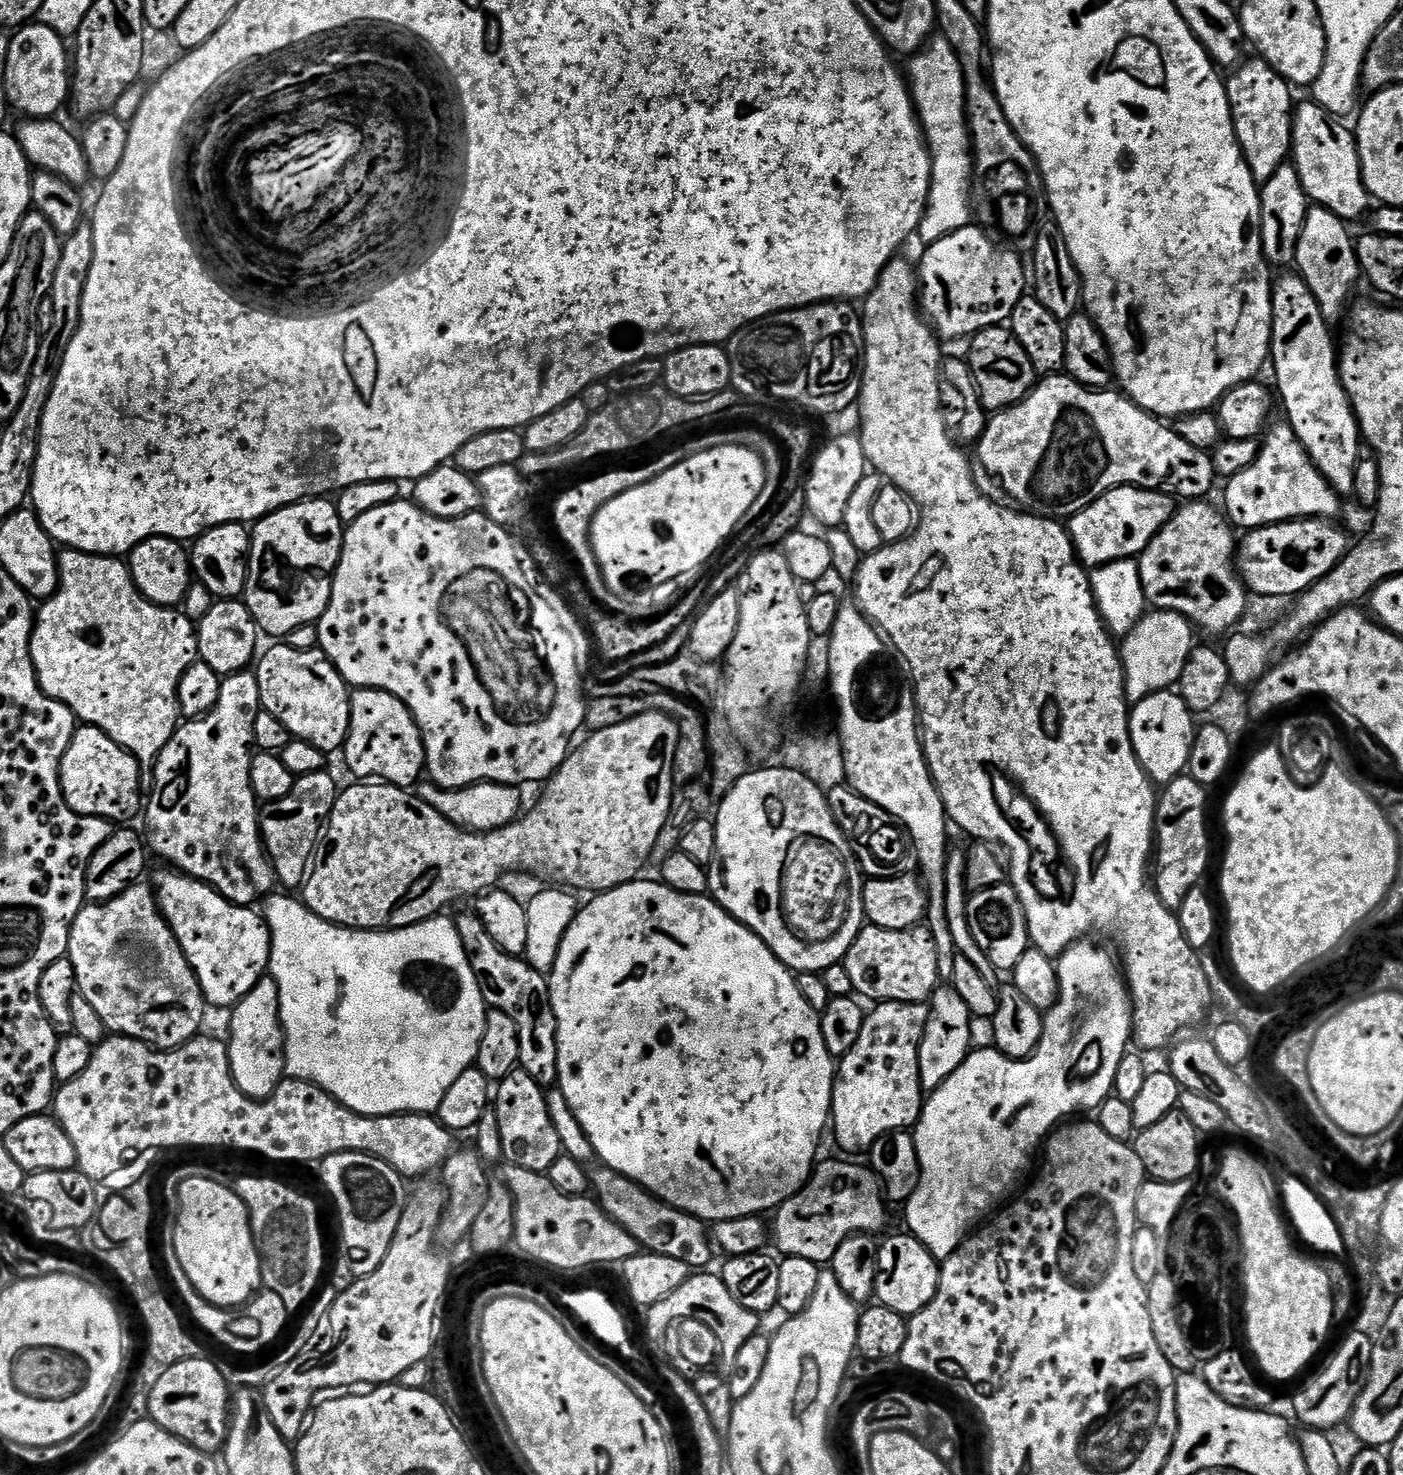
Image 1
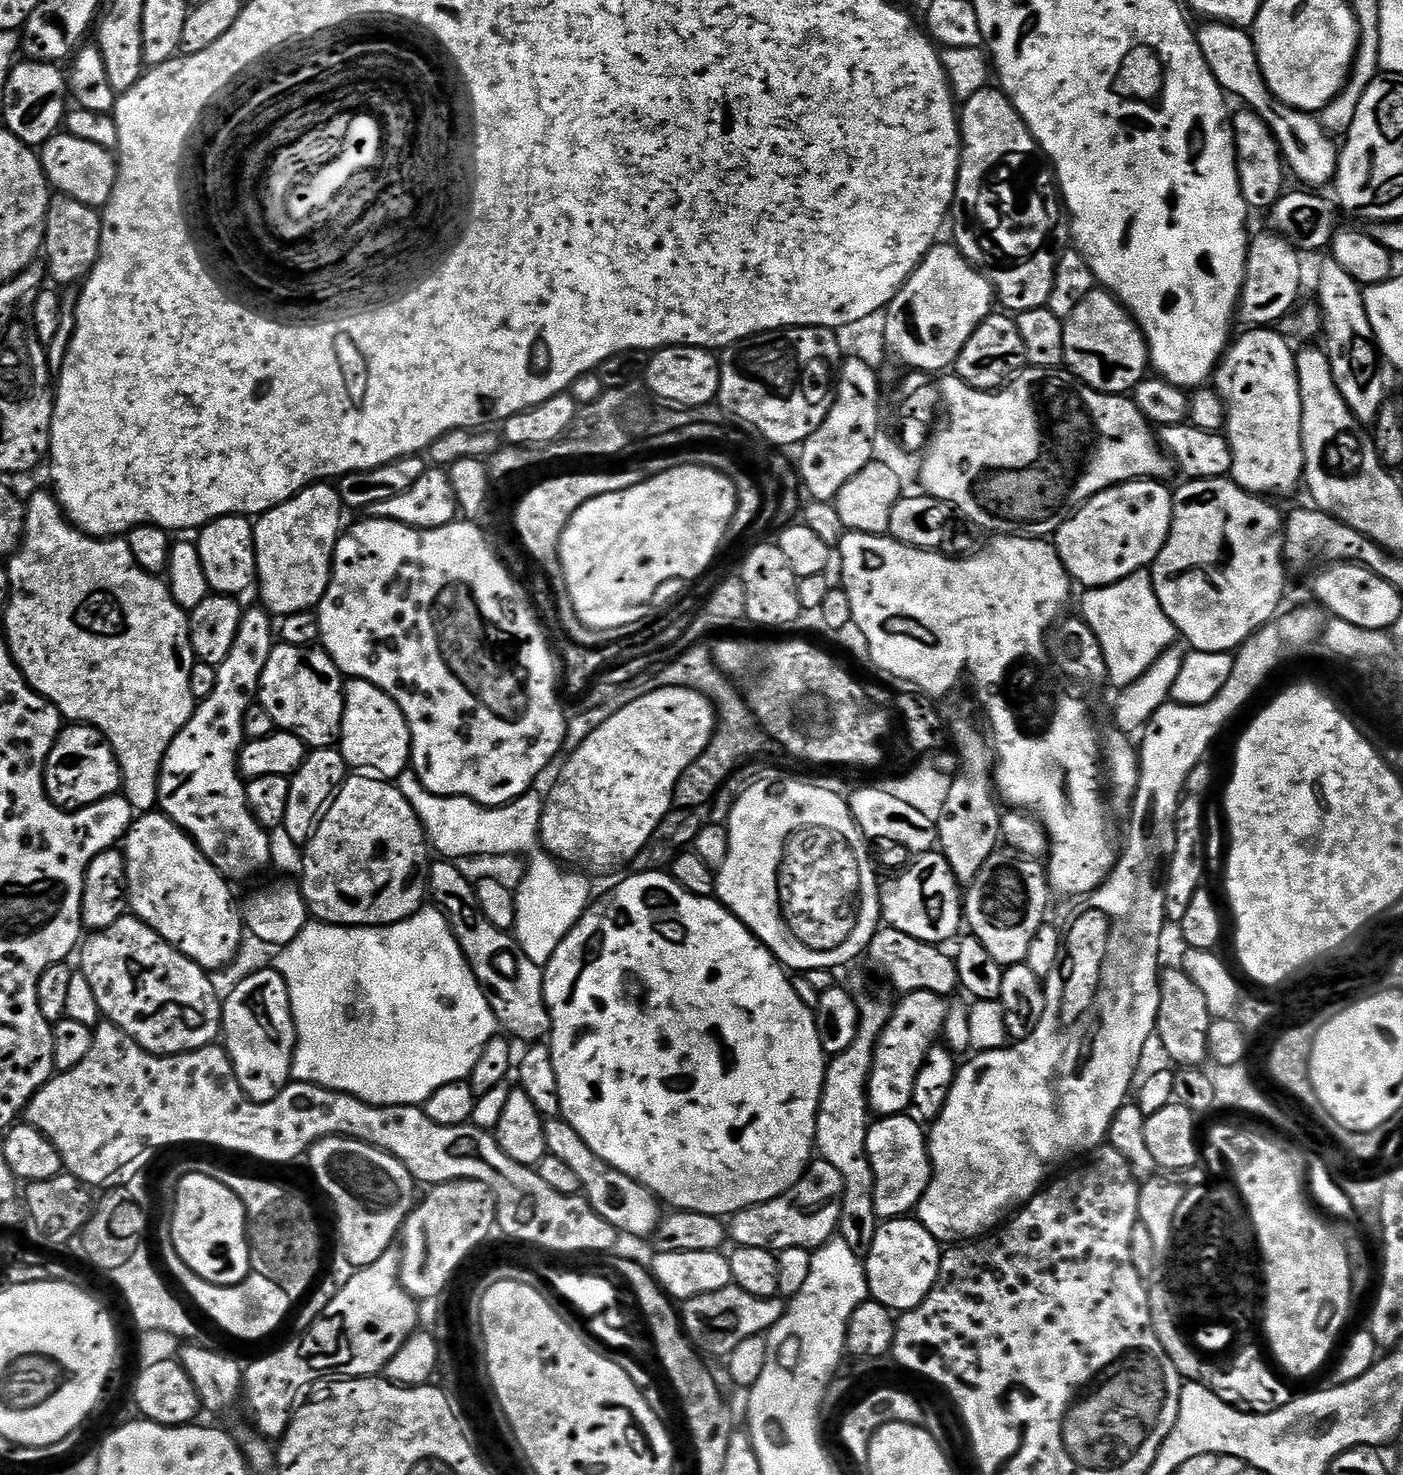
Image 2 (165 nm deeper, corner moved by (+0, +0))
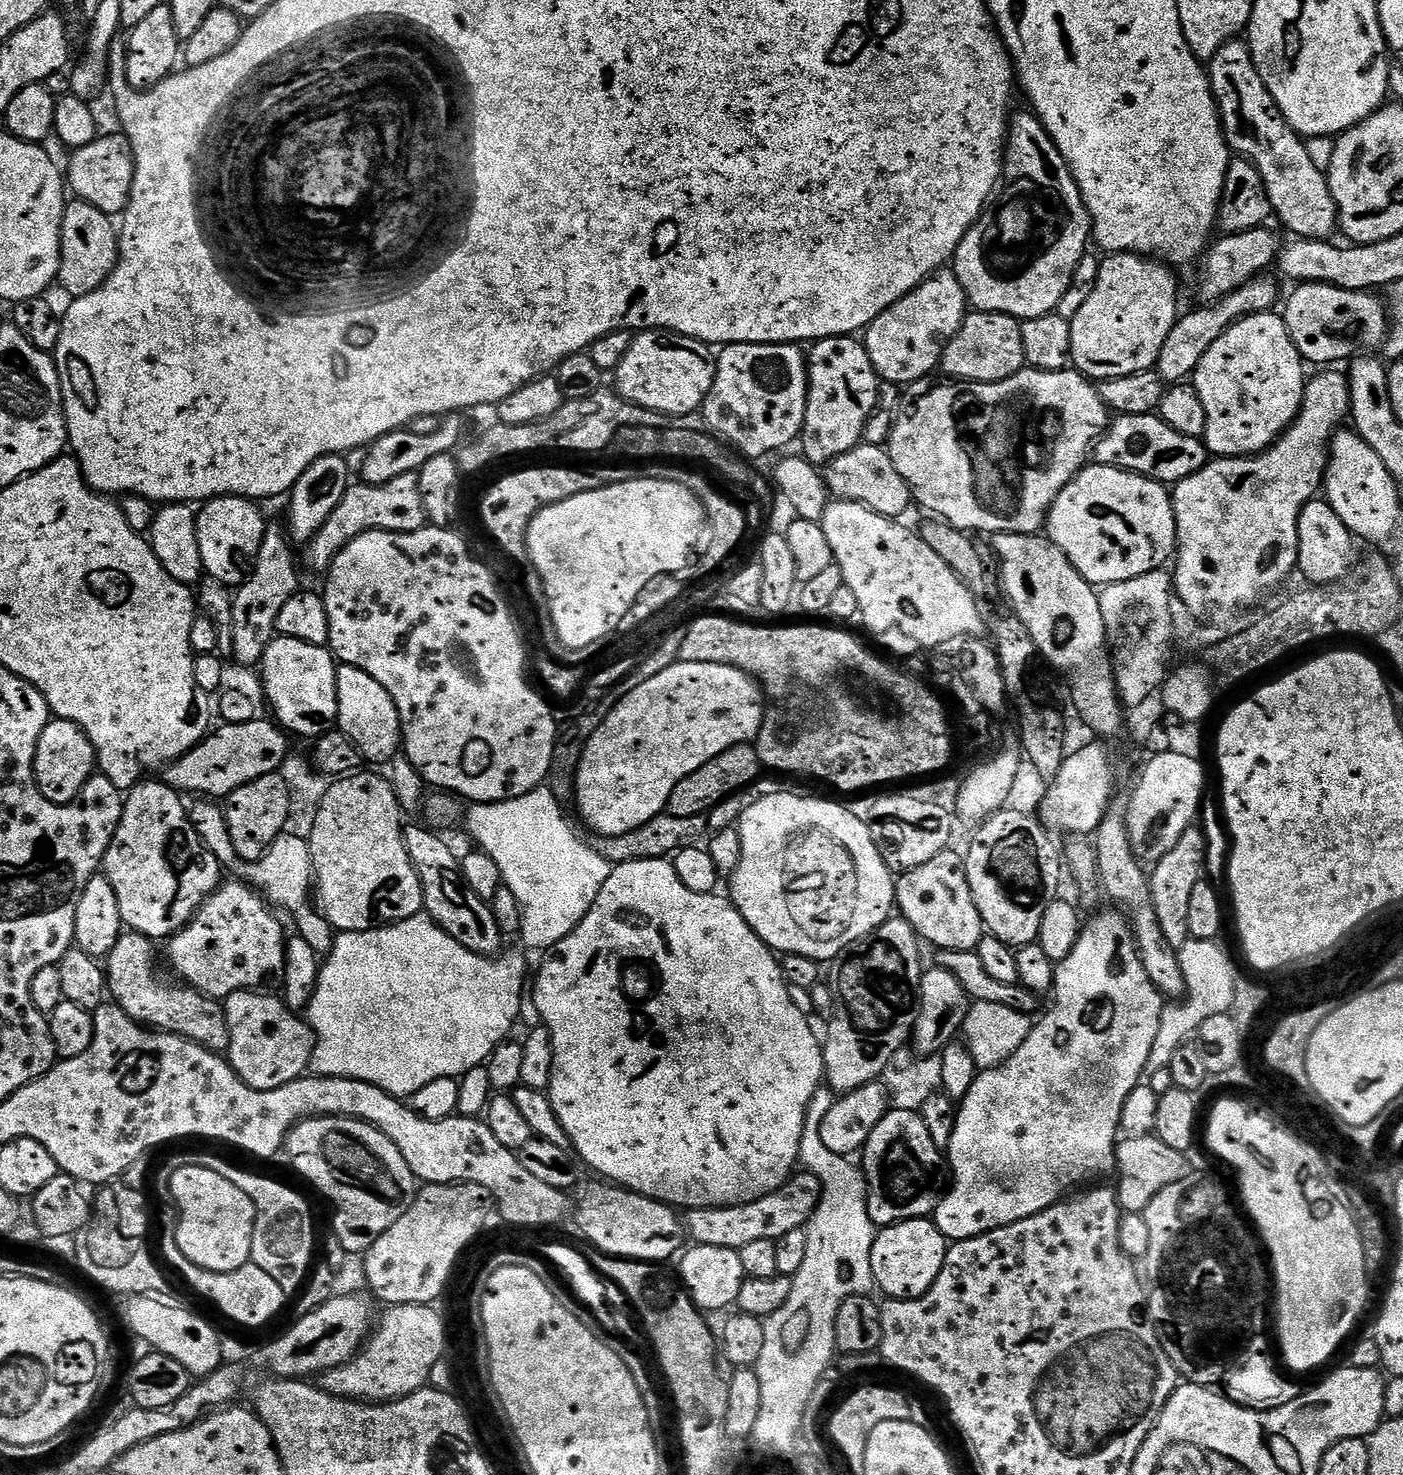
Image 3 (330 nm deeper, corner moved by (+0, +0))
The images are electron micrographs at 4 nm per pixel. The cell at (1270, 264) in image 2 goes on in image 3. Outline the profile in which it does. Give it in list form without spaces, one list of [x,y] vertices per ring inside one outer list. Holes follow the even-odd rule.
[[[1259,276],[1232,292],[1224,300],[1216,304],[1202,306],[1196,312],[1190,312],[1186,316],[1181,315],[1173,327],[1162,350],[1160,350],[1158,361],[1155,365],[1156,371],[1163,377],[1165,383],[1181,383],[1191,377],[1201,361],[1203,354],[1209,350],[1225,333],[1225,331],[1242,317],[1252,316],[1254,313],[1271,311],[1276,305],[1278,288],[1274,281],[1268,276]]]

